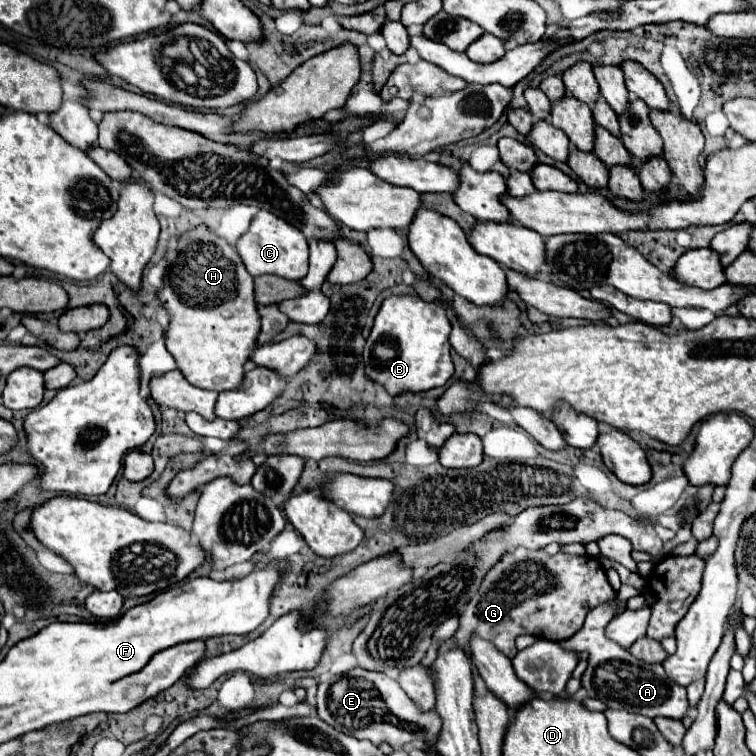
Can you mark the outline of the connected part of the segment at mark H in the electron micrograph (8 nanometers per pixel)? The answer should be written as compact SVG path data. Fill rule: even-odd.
M197 226L173 240L165 260L165 282L157 298L169 314L167 350L193 386L215 392L233 390L245 374L245 362L255 348L261 326L253 298L253 276L245 270L237 250L207 226Z

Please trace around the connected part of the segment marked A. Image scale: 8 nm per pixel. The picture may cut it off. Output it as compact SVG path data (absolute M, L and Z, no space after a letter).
M615 594L613 600L593 608L585 618L583 628L577 634L573 634L569 640L565 640L569 650L585 650L589 654L589 666L581 678L583 688L591 698L599 698L607 706L617 710L629 710L635 714L643 714L647 718L657 718L657 716L677 718L677 720L685 718L689 712L687 690L665 676L663 664L647 664L637 658L631 658L629 650L625 650L623 646L619 646L617 642L605 636L605 626L613 620L617 608L619 604Z

